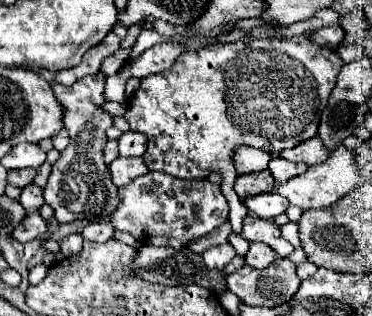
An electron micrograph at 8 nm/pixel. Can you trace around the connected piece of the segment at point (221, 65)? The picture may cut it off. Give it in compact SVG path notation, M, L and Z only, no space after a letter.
M304 35L292 39L244 37L234 43L216 43L200 51L182 53L168 71L144 77L140 89L128 99L130 109L126 111L126 121L132 131L140 131L148 137L148 149L142 157L150 171L164 171L180 179L206 179L212 171L222 173L222 193L230 203L228 219L234 233L242 235L242 221L248 211L236 191L228 189L237 177L232 149L236 145L250 145L268 153L278 153L280 149L300 145L314 137L320 121L314 107L326 107L340 67L342 59L334 49L318 47Z

